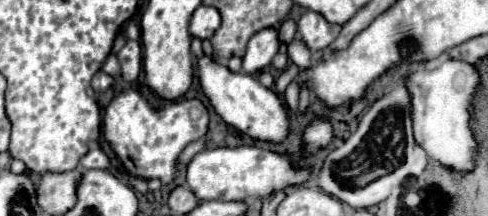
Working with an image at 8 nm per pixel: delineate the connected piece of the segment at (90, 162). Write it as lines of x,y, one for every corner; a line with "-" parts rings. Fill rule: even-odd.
95,147
81,159
81,167
85,167
85,169
107,169
109,159
99,147

